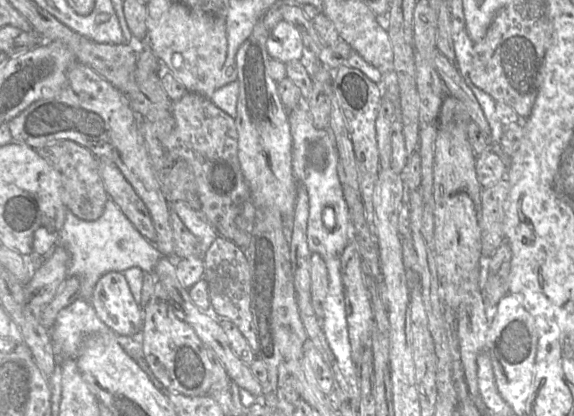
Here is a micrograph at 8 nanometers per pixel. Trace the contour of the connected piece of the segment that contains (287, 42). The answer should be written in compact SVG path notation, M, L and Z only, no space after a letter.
M281 20L269 33L267 50L271 58L283 63L301 61L306 54L306 47L298 29Z

